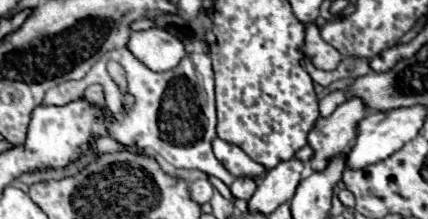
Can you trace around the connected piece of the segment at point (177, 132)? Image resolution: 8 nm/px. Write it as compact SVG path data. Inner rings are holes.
M126 48L108 52L98 60L84 76L90 84L106 86L106 92L116 92L114 82L106 74L106 60L116 60L126 70L128 94L134 96L132 108L120 120L108 124L108 136L124 146L136 146L150 154L156 154L176 168L194 166L220 178L224 184L232 184L234 176L216 160L212 152L212 140L216 138L216 100L210 58L202 52L188 52L180 64L168 72L152 72L138 62Z

